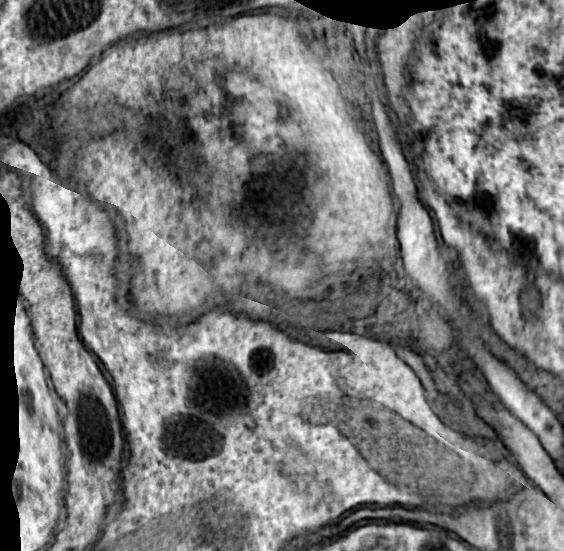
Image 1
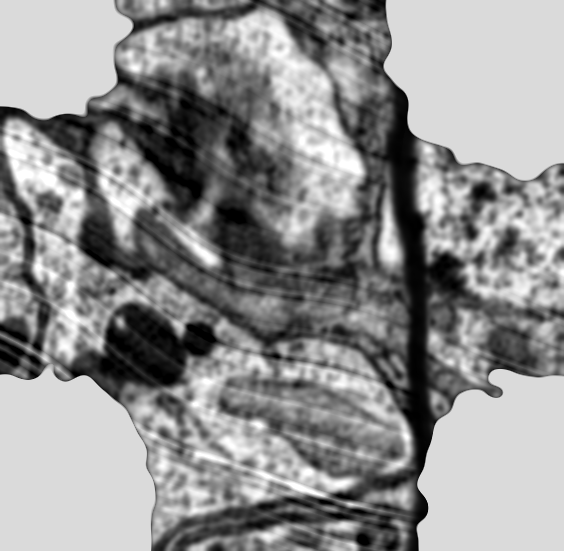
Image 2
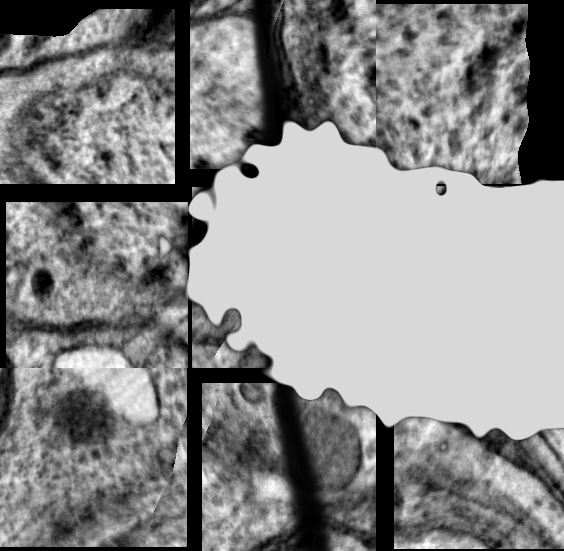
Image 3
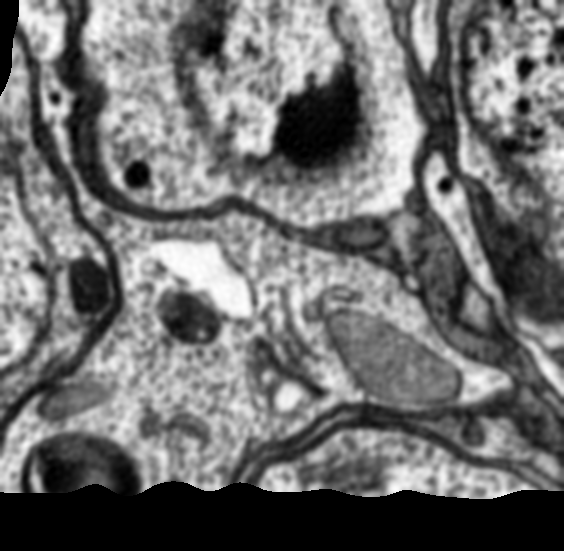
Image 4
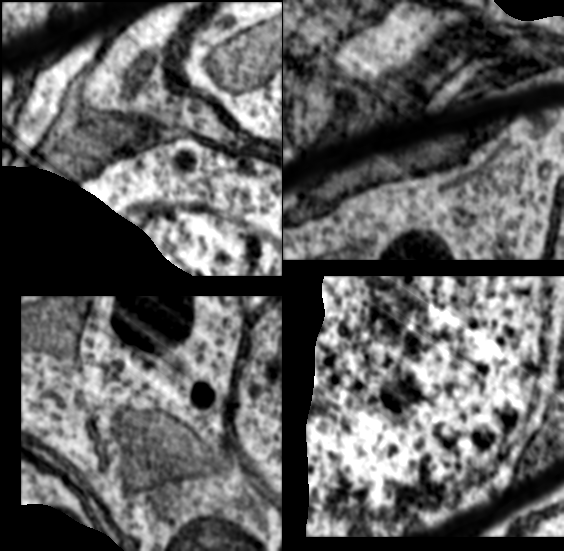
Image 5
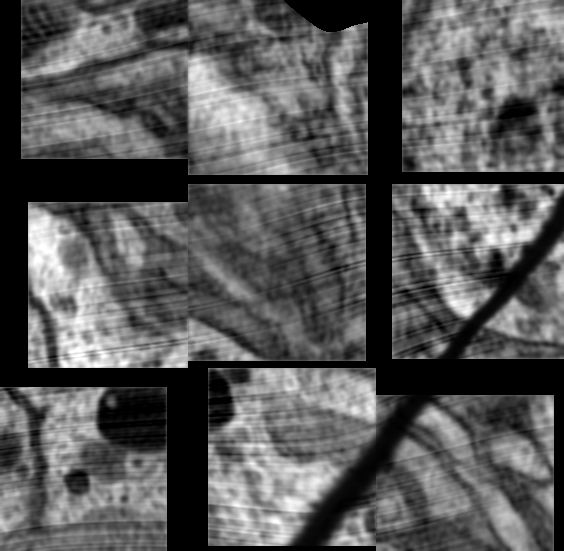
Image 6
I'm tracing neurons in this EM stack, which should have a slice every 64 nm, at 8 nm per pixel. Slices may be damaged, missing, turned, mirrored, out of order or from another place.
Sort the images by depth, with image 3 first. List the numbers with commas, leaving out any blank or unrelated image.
3, 4, 1, 2, 6, 5

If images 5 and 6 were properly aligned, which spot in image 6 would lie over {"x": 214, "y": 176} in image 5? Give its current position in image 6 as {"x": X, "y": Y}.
{"x": 353, "y": 535}

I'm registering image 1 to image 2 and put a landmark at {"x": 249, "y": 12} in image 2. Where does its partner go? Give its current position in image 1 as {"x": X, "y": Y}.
{"x": 233, "y": 25}

